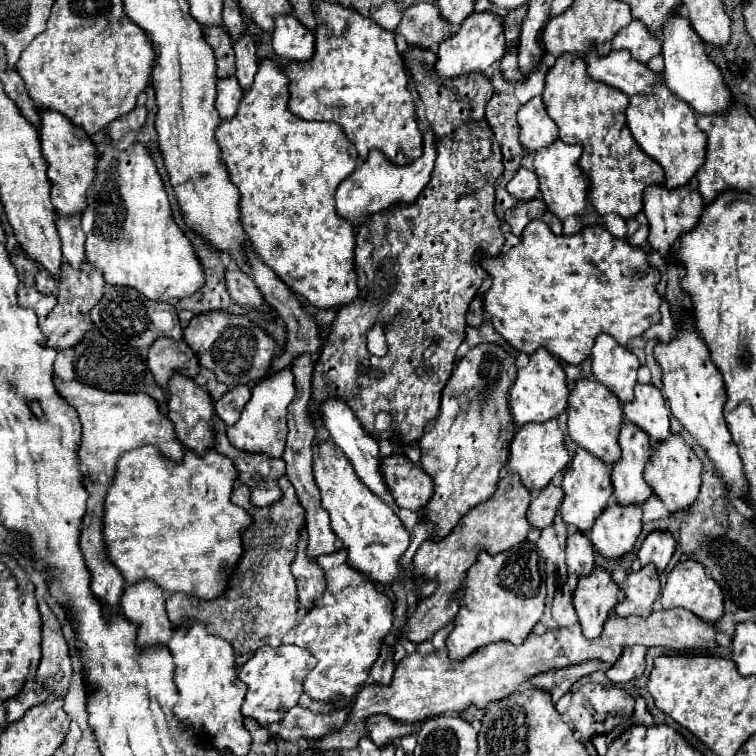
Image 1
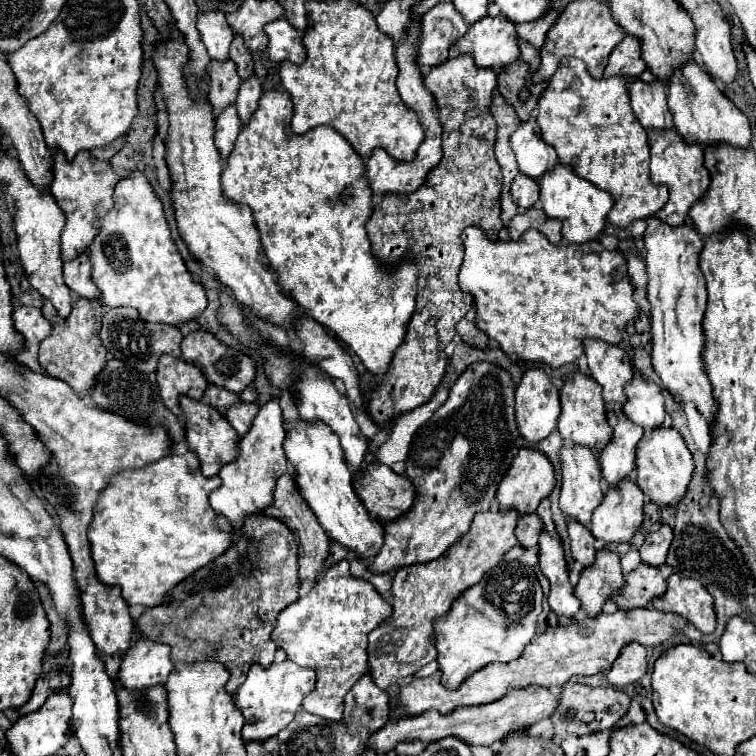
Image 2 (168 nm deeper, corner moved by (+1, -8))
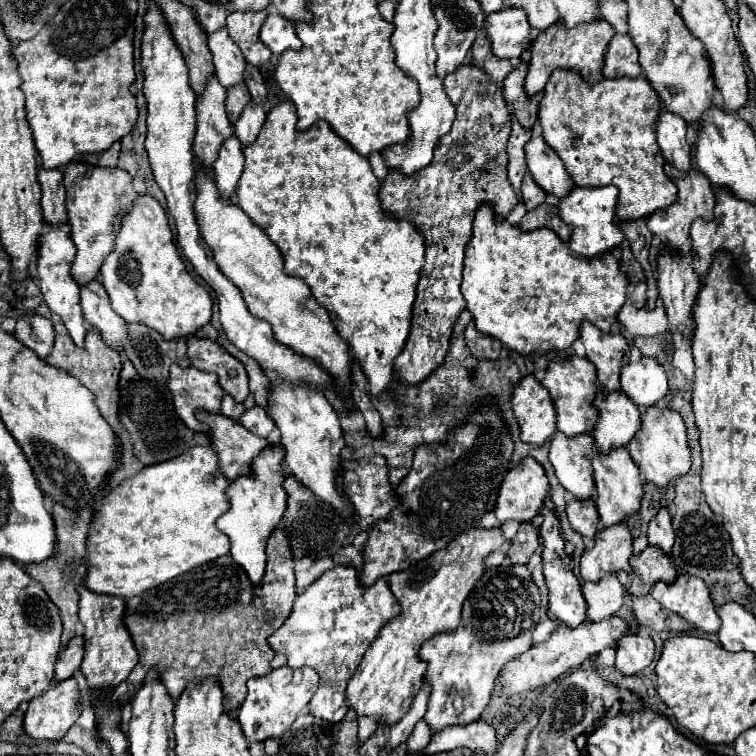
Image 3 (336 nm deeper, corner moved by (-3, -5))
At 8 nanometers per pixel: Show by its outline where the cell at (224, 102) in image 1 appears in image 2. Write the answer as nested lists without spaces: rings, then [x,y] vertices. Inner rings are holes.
[[[227,107],[227,111],[219,115],[215,125],[215,145],[223,161],[227,161],[227,157],[231,155],[239,131],[241,131],[241,123],[239,123],[239,117],[235,115],[235,107]]]

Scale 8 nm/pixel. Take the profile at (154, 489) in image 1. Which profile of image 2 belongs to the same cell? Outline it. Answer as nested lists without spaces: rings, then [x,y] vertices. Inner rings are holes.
[[[187,451],[185,455],[167,455],[159,463],[153,463],[141,471],[123,471],[113,475],[107,491],[99,497],[95,517],[89,527],[89,543],[97,579],[109,587],[121,587],[123,599],[129,605],[159,605],[165,599],[165,593],[171,591],[179,579],[185,579],[191,571],[211,563],[231,547],[233,533],[229,523],[223,523],[223,519],[217,517],[209,505],[209,493],[219,485],[219,477],[201,475],[199,459],[193,451]]]

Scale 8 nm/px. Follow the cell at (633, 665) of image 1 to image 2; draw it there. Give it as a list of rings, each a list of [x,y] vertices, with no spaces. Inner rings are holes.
[[[629,643],[621,649],[613,667],[607,673],[607,681],[615,687],[625,687],[639,681],[647,671],[647,649],[639,643]]]

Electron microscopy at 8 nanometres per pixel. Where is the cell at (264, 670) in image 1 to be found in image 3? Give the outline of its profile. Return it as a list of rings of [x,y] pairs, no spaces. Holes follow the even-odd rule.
[[[287,666],[271,670],[267,676],[251,678],[247,682],[247,698],[239,706],[237,720],[249,742],[265,742],[267,738],[281,738],[291,728],[297,714],[307,708],[319,684],[319,674],[313,668],[301,668],[301,680],[293,682],[293,670]]]

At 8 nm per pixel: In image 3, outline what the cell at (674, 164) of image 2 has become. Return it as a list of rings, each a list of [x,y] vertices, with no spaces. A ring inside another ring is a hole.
[[[665,162],[665,172],[669,174],[669,178],[675,182],[677,190],[679,190],[679,200],[675,200],[671,206],[657,210],[649,216],[647,226],[653,234],[657,234],[663,244],[669,244],[673,250],[679,250],[687,238],[689,238],[689,228],[691,222],[695,218],[703,218],[703,220],[713,220],[713,206],[715,206],[715,198],[713,198],[713,186],[707,180],[707,176],[703,172],[699,172],[697,168],[691,168],[689,172],[679,172],[679,168],[675,168],[673,164]]]

